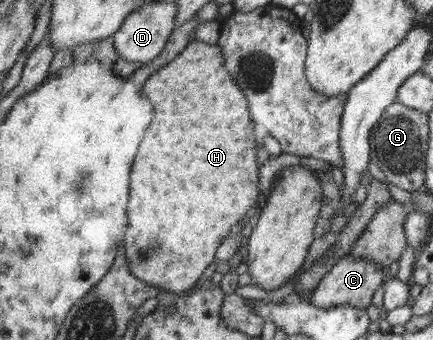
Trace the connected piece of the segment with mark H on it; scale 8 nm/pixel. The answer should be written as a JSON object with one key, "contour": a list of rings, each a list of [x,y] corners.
{"contour":[[[191,40],[181,51],[180,54],[171,60],[166,66],[163,66],[148,78],[148,82],[144,84],[144,98],[150,100],[152,108],[154,108],[154,120],[150,124],[150,128],[146,130],[144,140],[140,142],[134,166],[132,166],[132,182],[130,182],[130,194],[132,194],[132,202],[128,206],[128,230],[126,230],[126,240],[124,240],[124,248],[126,248],[126,258],[128,258],[128,266],[132,270],[132,274],[147,282],[148,284],[157,286],[160,290],[169,291],[170,293],[186,293],[186,290],[195,286],[201,278],[202,273],[210,263],[214,260],[216,249],[226,236],[233,234],[235,228],[232,228],[236,222],[241,223],[258,207],[262,201],[258,188],[258,166],[256,166],[256,138],[252,132],[252,124],[250,124],[250,111],[248,101],[239,90],[236,81],[230,76],[225,69],[225,58],[218,45],[212,46],[207,42]]]}

